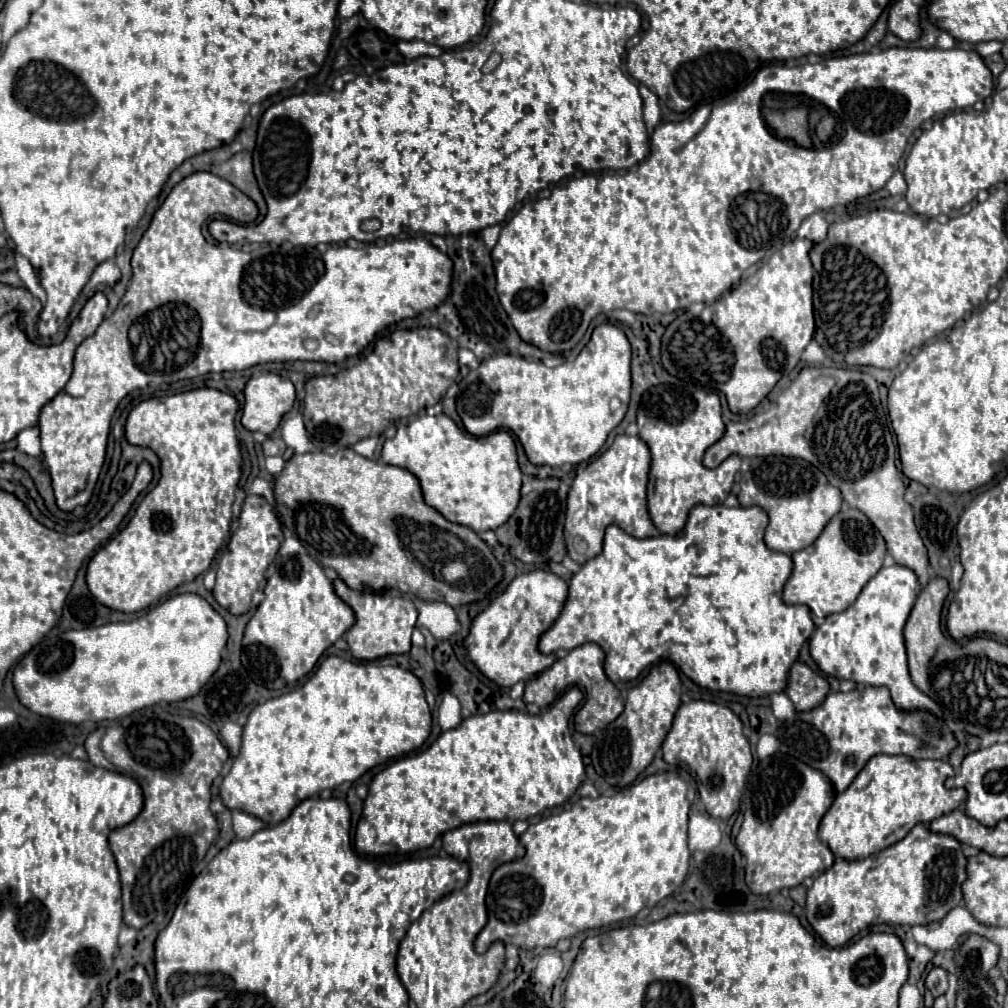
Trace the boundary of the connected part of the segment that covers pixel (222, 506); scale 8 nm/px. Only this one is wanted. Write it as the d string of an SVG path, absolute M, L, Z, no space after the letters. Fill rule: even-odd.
M195 390L149 398L139 402L127 418L125 436L131 444L149 446L161 458L161 478L157 486L137 506L129 524L111 538L87 564L87 586L105 606L121 612L139 612L163 600L173 588L203 574L229 534L235 488L241 480L241 446L235 430L239 404L235 396L215 390Z

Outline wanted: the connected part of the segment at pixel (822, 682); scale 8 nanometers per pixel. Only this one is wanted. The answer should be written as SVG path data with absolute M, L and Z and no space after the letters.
M795 662L791 666L789 684L787 684L785 694L793 700L793 704L799 712L817 708L817 704L821 704L821 700L825 700L829 690L831 690L831 686L829 686L827 678L823 678L819 672L813 672L807 664Z

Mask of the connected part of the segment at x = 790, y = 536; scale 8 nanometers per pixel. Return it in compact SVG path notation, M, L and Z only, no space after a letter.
M767 456L767 458L753 458L751 470L743 476L741 492L737 494L741 506L761 506L769 514L769 526L765 530L765 544L771 550L783 552L783 554L793 554L797 550L807 548L817 540L817 536L823 532L825 524L841 510L841 492L833 488L825 474L815 468L811 462L801 460L801 458L787 458L787 456Z

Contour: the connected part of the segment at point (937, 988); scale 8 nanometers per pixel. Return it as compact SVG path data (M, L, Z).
M933 968L931 972L929 972L929 976L925 978L925 988L937 998L937 996L941 996L941 994L945 994L947 992L947 970L943 970L943 968Z

